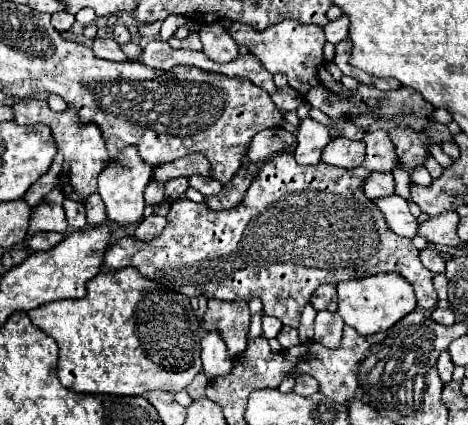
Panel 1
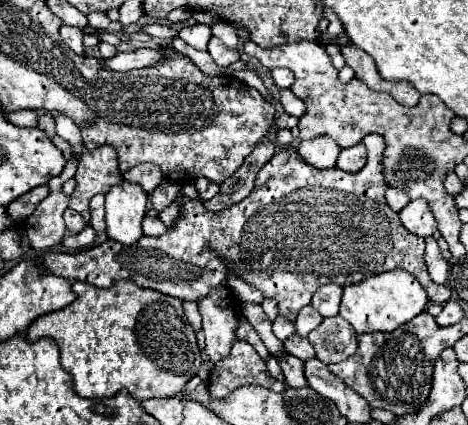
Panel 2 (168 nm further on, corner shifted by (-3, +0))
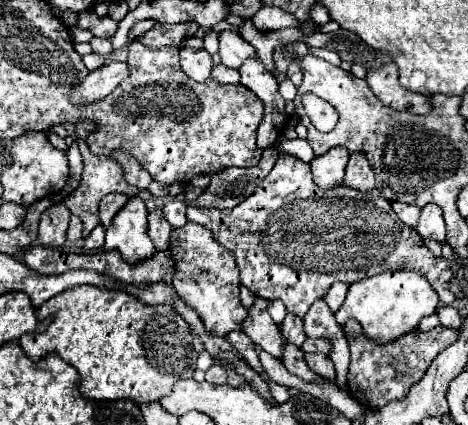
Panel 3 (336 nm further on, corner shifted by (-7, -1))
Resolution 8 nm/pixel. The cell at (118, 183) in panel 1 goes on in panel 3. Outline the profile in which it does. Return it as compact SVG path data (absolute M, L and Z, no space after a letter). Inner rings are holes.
M134 196L124 210L120 210L110 228L106 230L104 250L120 252L128 264L138 264L150 260L156 254L156 248L146 232L146 204Z

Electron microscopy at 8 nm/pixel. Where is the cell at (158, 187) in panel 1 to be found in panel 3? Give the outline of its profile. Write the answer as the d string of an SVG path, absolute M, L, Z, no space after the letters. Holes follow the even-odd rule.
M172 198L164 206L164 218L172 224L172 228L184 226L188 222L186 220L186 204L182 200L178 200L178 198Z

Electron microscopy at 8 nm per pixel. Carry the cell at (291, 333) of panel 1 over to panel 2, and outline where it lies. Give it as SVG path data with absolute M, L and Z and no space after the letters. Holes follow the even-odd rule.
M294 333L292 337L288 337L284 341L284 349L286 349L286 353L290 353L290 355L302 359L302 361L314 357L314 347L308 343L308 339L300 337L298 333Z

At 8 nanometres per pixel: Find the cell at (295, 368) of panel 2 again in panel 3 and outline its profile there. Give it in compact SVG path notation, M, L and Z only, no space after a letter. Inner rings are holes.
M256 298L254 306L250 308L242 324L242 332L262 350L272 354L274 358L280 358L282 356L282 338L280 338L282 334L280 334L280 328L274 324L274 320L268 316L266 306L268 306L268 300Z

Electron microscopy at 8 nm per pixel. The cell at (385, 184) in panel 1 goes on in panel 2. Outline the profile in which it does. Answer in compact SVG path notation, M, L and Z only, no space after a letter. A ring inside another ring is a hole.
M388 187L386 189L386 203L394 209L394 211L400 211L406 203L408 203L408 195L404 195L404 191L396 189L396 187Z

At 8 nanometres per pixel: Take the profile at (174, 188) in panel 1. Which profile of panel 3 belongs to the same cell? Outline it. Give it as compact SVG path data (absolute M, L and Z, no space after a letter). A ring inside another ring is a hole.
M192 222L172 232L170 252L176 262L172 286L178 296L198 312L206 330L214 336L226 336L232 330L240 330L240 322L246 318L248 310L238 300L240 278L232 252L224 250L204 226Z

